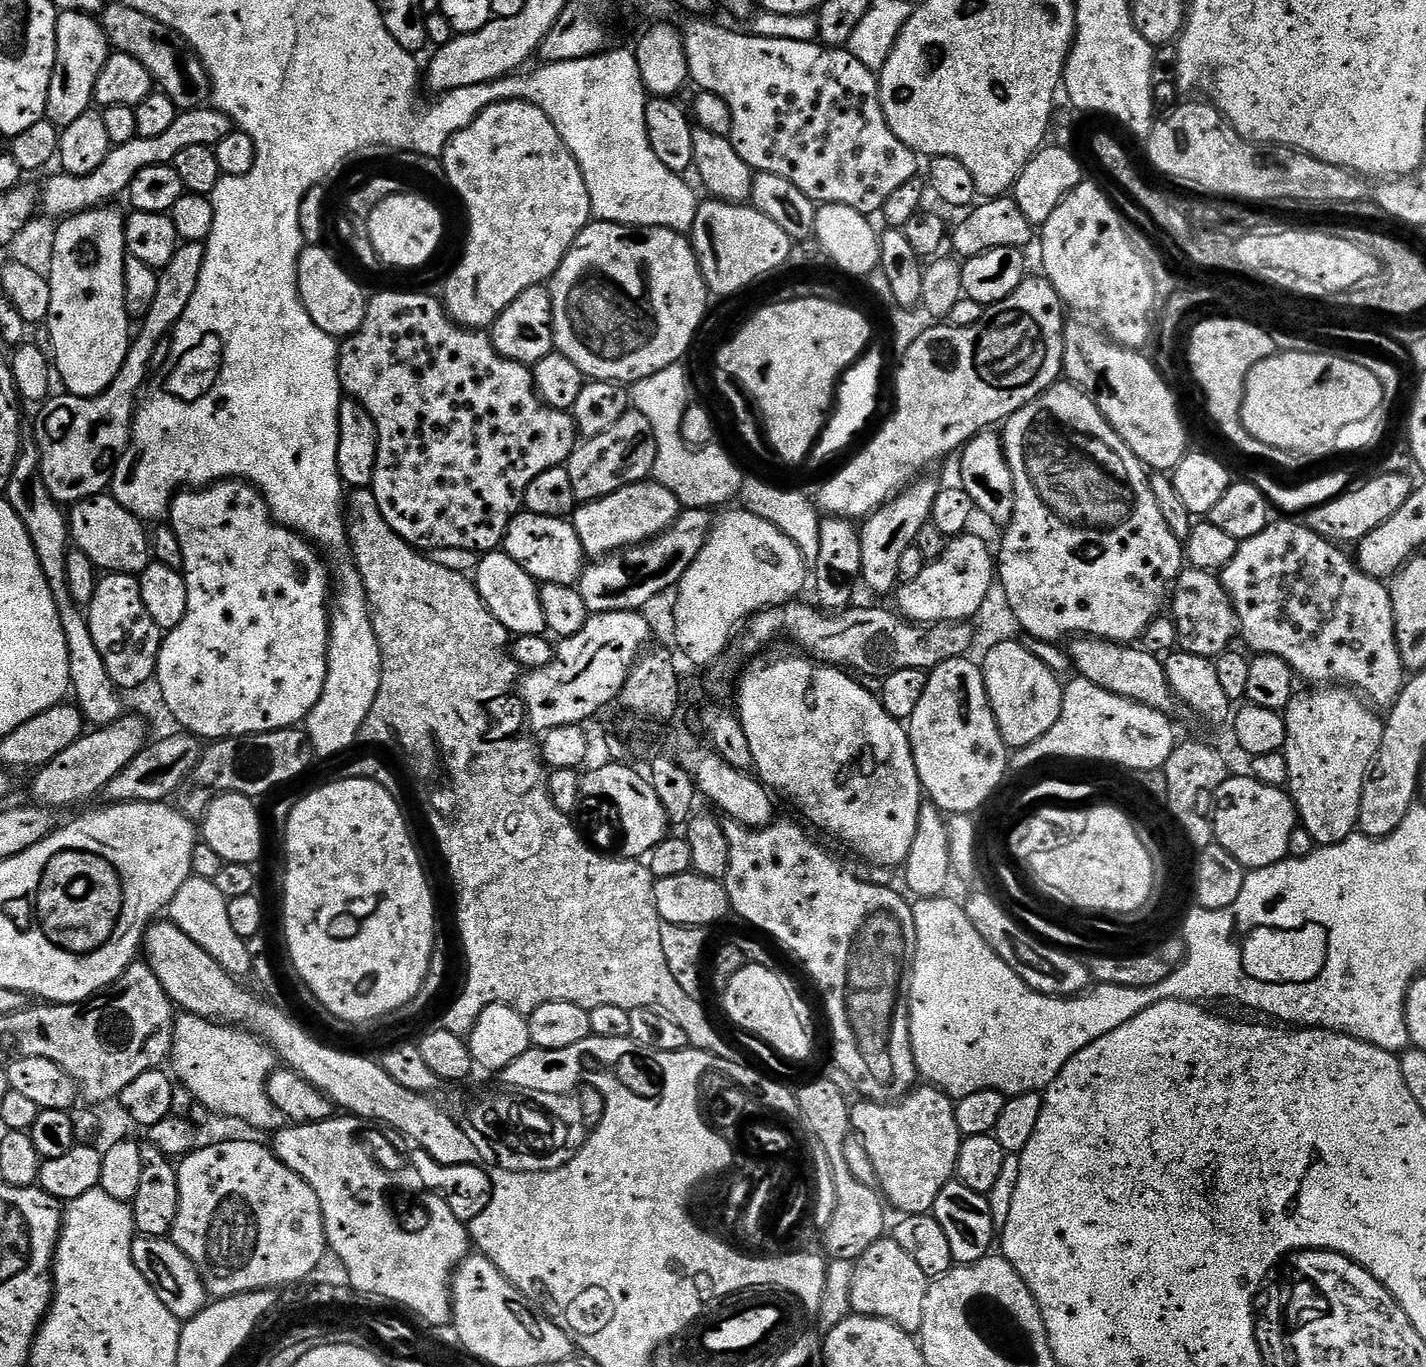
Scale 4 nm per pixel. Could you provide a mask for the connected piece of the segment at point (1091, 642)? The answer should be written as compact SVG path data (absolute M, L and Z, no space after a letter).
M1078 636L1067 641L1066 651L1079 679L1094 682L1094 686L1102 686L1102 690L1110 690L1110 694L1130 698L1165 714L1172 714L1178 708L1176 695L1172 693L1166 678L1163 659L1150 654L1145 648L1115 644L1113 640L1103 640L1097 636Z

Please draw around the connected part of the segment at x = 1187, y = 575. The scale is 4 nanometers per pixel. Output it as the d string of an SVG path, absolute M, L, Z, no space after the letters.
M1186 568L1180 573L1178 586L1188 592L1188 608L1178 608L1172 612L1177 622L1177 633L1181 638L1181 649L1196 657L1215 659L1233 645L1231 643L1239 637L1240 631L1237 612L1223 584L1213 573Z

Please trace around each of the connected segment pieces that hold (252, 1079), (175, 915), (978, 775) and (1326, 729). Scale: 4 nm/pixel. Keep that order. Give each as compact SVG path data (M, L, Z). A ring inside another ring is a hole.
M181 1015L172 1029L171 1071L184 1083L173 1085L172 1116L146 1130L147 1141L169 1158L182 1158L195 1151L197 1127L184 1119L194 1106L194 1099L208 1112L221 1118L241 1120L260 1132L275 1134L285 1127L282 1110L270 1102L268 1079L278 1067L272 1048L254 1032L236 1026L221 1026L200 1016Z
M191 875L178 890L178 894L174 894L166 912L173 924L194 938L194 942L198 942L198 946L202 946L202 950L206 950L206 954L210 954L210 958L217 960L224 969L233 974L248 974L252 971L252 955L243 938L230 930L228 902L215 886L214 880Z
M959 656L933 668L927 673L927 678L922 698L906 721L908 740L912 744L912 757L923 795L945 814L976 814L996 791L1001 791L1010 772L1010 749L1004 743L998 730L998 722L992 713L990 698L984 685L984 673L977 661L975 664L972 658Z
M1320 686L1308 691L1312 692L1293 695L1288 707L1283 709L1285 744L1282 751L1288 767L1286 788L1296 804L1299 823L1310 834L1313 845L1323 846L1342 842L1357 831L1362 790L1382 742L1384 720L1376 717L1375 711L1368 712L1369 705L1355 691L1343 686Z

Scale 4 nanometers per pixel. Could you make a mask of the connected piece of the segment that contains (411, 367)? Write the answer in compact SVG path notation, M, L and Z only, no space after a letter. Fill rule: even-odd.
M380 292L376 297L373 295L371 299L369 299L366 318L362 322L362 326L353 336L347 337L347 339L339 345L339 349L338 374L340 375L341 389L369 412L370 418L373 419L377 426L377 458L370 487L374 498L378 498L378 510L382 510L382 518L386 518L388 525L391 526L407 544L412 545L412 547L417 550L432 550L428 548L453 548L456 552L476 552L475 554L497 551L497 549L503 545L508 523L515 518L517 512L521 511L524 503L524 495L527 494L527 488L534 482L534 478L542 474L543 471L567 465L569 458L572 457L573 450L576 448L578 443L576 424L572 421L571 415L569 415L567 411L551 408L549 404L545 404L544 401L540 399L540 394L536 391L536 382L532 378L532 368L527 364L519 364L516 360L511 360L501 354L498 349L493 346L491 335L485 334L480 330L461 328L460 325L448 315L448 311L437 297L435 300L434 297L427 296L424 292Z

